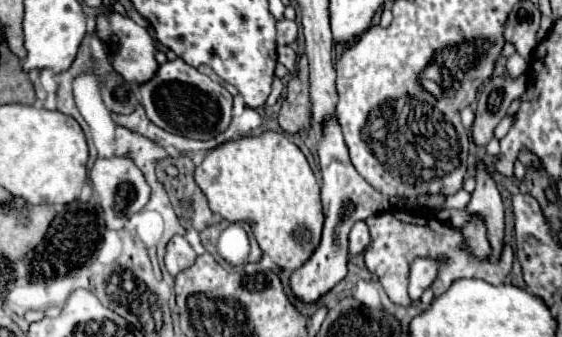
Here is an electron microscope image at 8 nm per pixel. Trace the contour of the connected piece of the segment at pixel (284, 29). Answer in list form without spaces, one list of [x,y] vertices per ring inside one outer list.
[[[288,19],[278,21],[276,29],[278,29],[278,45],[290,45],[298,37],[298,25],[294,21],[288,21]]]

